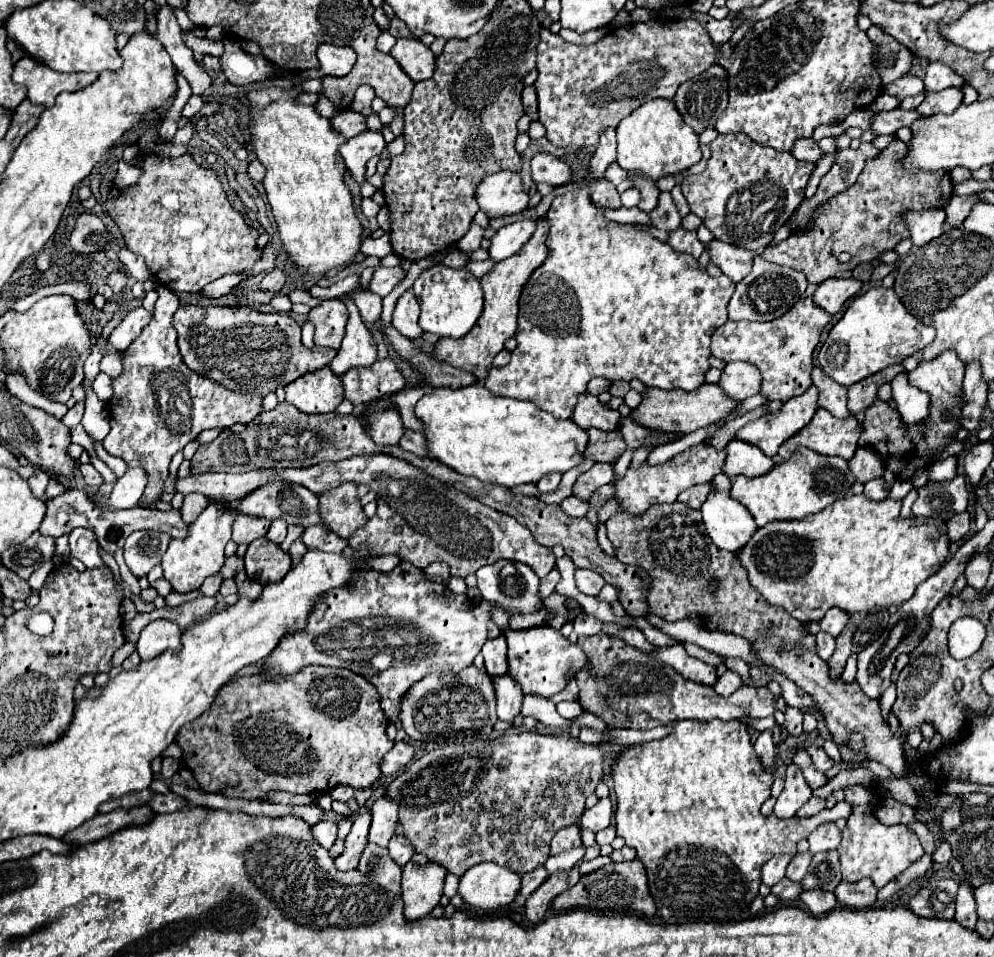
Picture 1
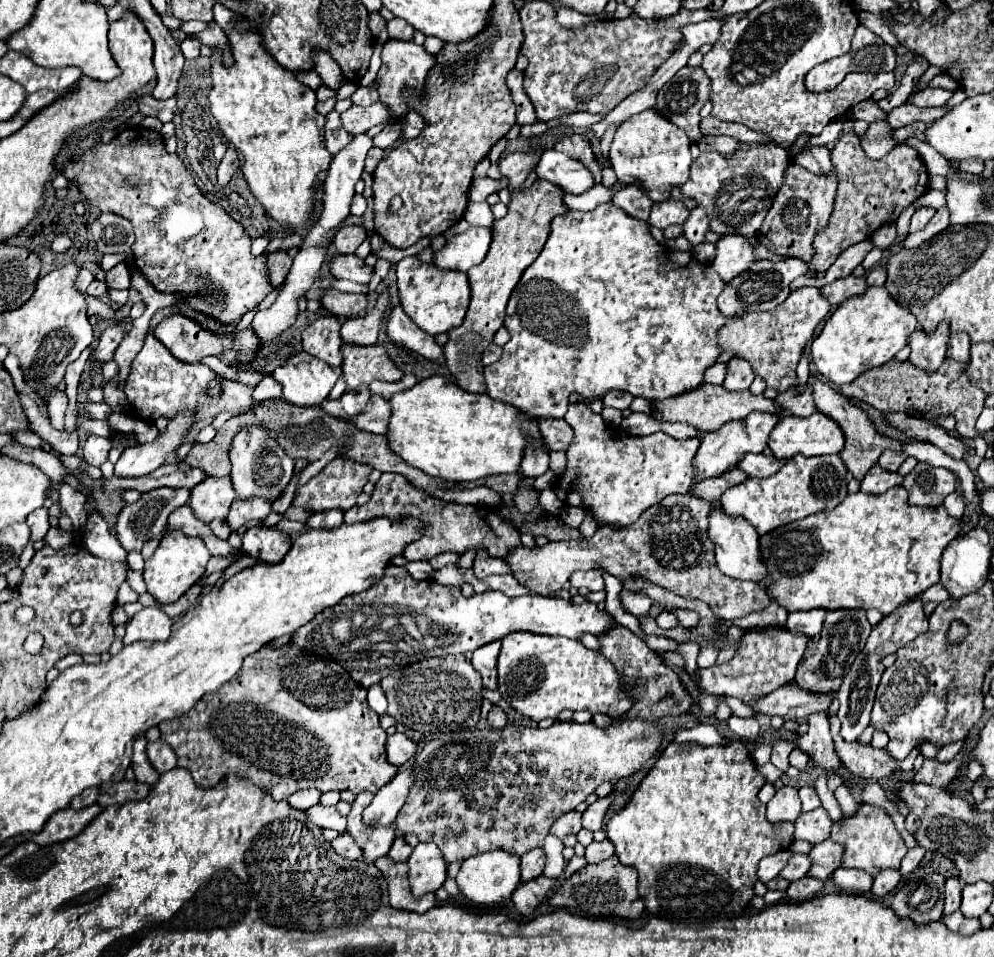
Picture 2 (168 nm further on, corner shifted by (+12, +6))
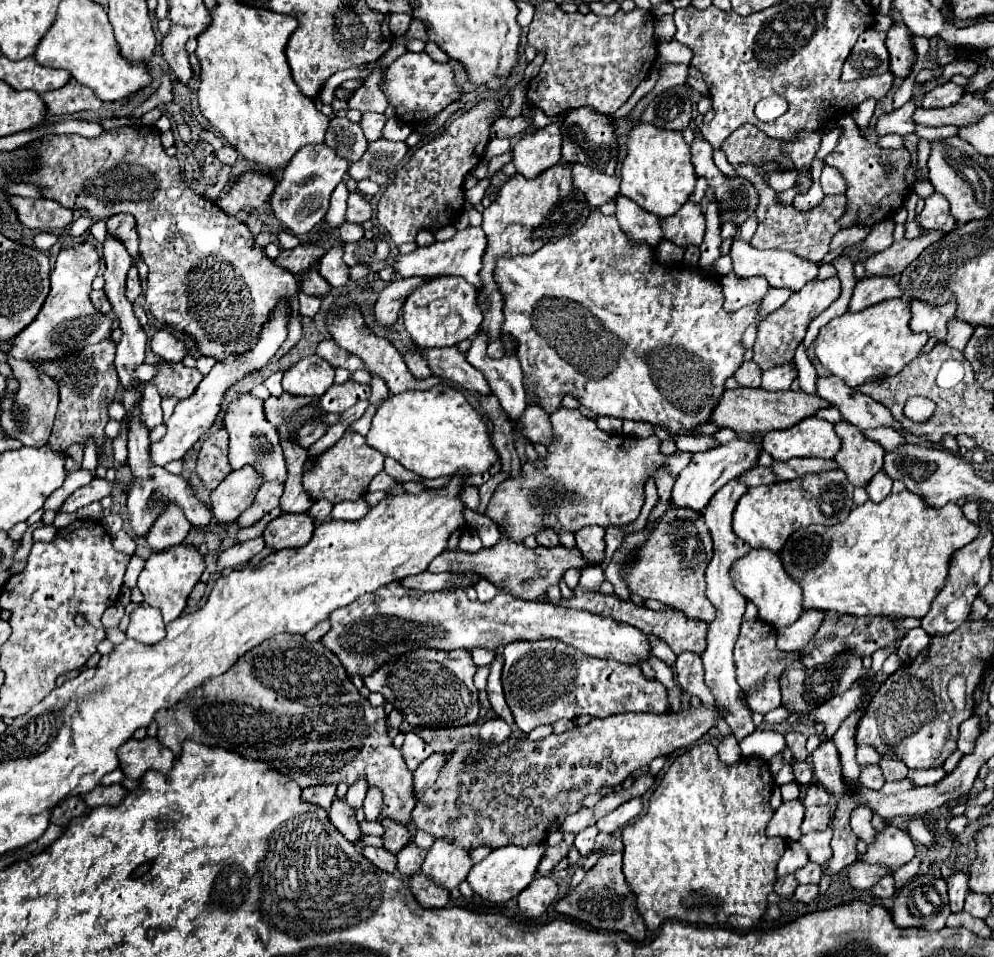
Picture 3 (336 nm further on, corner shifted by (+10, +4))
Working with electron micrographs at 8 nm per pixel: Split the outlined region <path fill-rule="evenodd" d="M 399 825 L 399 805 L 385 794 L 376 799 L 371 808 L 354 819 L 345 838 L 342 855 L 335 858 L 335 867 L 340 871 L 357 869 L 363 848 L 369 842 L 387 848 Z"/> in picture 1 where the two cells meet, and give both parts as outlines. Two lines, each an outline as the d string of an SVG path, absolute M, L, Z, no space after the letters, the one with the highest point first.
M384 794L368 810L372 816L368 840L379 847L387 848L399 825L399 805Z
M371 812L365 813L354 819L352 828L345 838L345 848L342 855L335 858L335 867L340 871L357 869L361 859L363 848L369 843L368 834L372 822Z

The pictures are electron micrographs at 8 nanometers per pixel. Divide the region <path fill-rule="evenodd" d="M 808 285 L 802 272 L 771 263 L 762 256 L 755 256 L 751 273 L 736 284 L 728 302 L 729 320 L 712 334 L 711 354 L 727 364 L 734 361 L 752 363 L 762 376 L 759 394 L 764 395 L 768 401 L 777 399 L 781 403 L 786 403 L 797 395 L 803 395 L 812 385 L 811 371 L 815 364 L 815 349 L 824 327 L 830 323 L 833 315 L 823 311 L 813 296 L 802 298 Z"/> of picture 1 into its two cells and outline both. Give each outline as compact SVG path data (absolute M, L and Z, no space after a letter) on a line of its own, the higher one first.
M755 256L751 273L736 284L730 302L728 302L729 320L772 321L792 309L806 293L808 285L802 272L771 263L762 256Z
M813 296L804 297L787 313L768 322L731 321L714 330L711 337L711 354L723 362L743 361L752 363L761 373L762 385L759 394L768 401L774 399L786 403L812 385L811 371L815 364L815 349L824 327L832 316L823 311Z

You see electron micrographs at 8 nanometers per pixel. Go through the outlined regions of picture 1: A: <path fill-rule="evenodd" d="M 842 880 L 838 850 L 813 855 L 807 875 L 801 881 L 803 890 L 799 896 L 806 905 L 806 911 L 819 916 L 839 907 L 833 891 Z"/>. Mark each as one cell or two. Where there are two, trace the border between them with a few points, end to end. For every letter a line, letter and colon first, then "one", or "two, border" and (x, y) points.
A: two, border (803, 890), (822, 888), (832, 892)

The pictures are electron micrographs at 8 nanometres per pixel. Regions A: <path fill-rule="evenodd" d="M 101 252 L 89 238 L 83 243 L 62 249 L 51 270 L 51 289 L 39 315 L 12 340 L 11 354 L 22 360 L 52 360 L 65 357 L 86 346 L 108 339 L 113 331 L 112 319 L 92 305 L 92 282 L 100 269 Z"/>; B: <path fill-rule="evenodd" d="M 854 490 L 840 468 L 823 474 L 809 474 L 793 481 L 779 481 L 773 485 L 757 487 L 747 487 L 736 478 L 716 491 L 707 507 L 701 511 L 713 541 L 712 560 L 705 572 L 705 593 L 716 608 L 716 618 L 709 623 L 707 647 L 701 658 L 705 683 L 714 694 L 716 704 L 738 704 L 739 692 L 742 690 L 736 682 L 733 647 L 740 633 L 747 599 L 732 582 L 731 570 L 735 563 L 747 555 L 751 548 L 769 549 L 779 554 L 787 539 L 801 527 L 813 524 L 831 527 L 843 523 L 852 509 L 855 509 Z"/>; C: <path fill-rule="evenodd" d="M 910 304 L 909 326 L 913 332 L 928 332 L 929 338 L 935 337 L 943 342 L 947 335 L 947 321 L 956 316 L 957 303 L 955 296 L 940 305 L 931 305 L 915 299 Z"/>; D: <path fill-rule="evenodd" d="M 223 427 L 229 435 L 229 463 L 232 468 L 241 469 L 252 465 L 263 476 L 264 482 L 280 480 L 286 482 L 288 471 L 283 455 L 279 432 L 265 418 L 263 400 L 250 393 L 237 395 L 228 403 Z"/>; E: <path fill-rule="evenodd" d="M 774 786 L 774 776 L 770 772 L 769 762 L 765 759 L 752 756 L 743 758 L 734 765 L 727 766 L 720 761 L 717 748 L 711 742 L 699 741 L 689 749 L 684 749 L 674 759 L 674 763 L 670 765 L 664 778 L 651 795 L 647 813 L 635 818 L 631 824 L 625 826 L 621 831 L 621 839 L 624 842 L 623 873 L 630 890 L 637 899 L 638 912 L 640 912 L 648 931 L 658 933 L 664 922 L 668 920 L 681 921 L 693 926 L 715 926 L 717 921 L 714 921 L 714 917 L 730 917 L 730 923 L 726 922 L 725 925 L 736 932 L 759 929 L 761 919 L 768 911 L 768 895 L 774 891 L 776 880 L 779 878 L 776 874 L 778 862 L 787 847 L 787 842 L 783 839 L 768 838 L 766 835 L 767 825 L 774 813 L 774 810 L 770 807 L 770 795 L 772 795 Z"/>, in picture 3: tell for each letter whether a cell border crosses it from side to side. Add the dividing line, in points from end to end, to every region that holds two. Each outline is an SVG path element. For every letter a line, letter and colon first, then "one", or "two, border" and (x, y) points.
A: one
B: two, border (749, 487), (735, 504), (730, 522), (731, 529), (751, 547)
C: one
D: one
E: one

